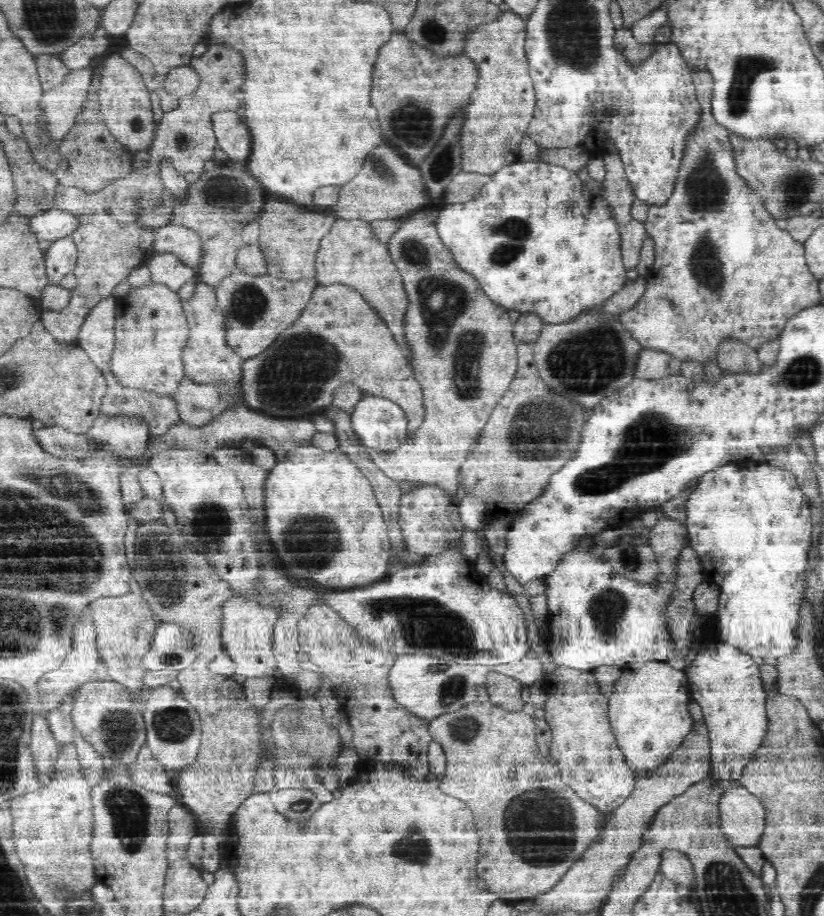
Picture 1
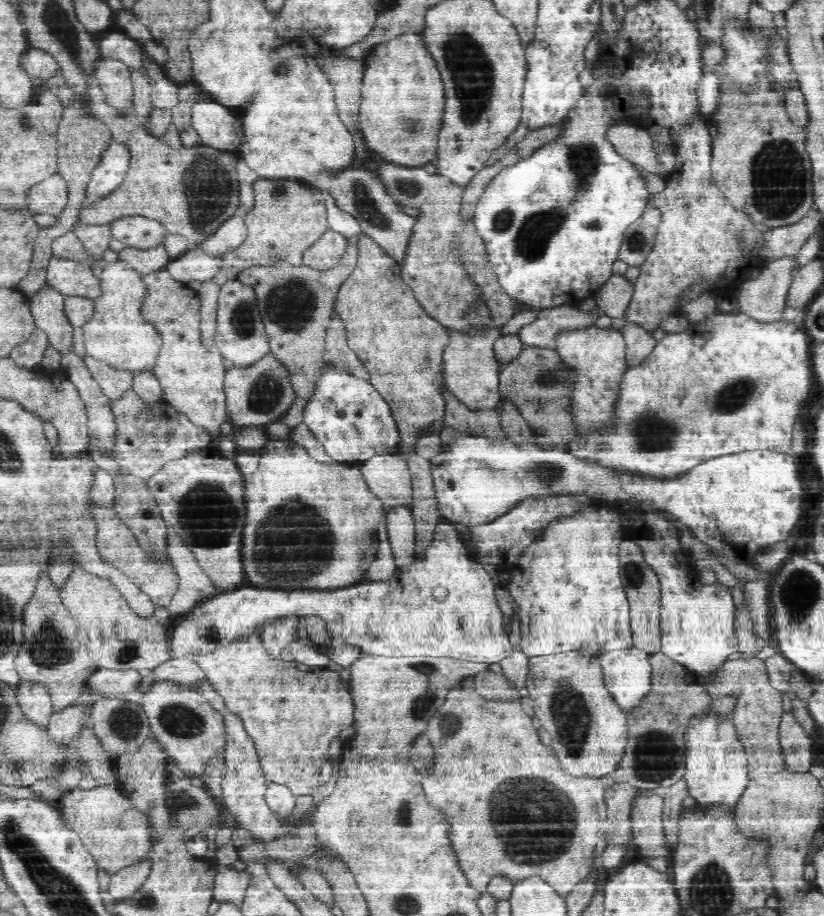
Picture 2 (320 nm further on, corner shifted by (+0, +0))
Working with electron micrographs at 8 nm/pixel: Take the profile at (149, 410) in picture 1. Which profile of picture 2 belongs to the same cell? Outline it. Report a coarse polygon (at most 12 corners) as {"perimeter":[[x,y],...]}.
{"perimeter":[[88,354],[93,380],[111,402],[133,391],[135,373],[113,369]]}

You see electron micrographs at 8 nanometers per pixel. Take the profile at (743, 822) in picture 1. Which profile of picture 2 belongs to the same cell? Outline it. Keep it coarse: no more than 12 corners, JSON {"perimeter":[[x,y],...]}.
{"perimeter":[[732,721],[686,735],[685,779],[703,806],[734,814],[749,783]]}

